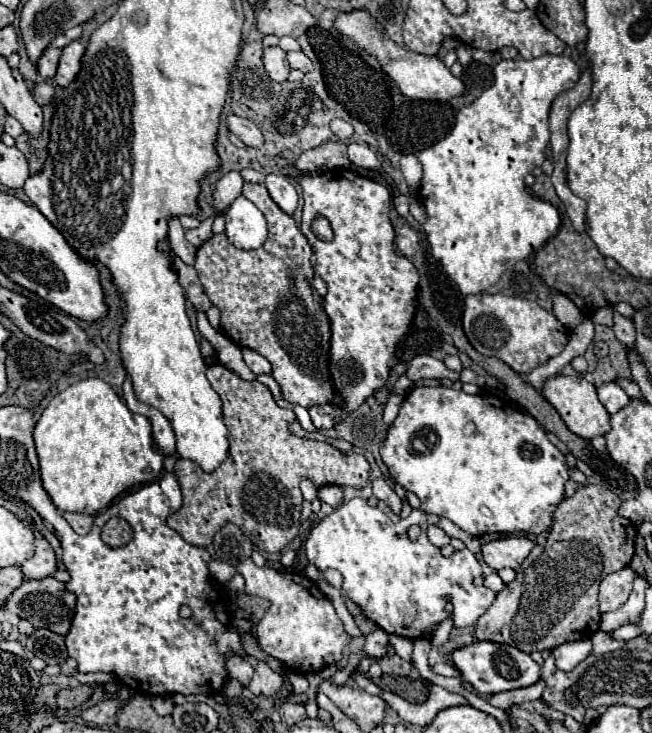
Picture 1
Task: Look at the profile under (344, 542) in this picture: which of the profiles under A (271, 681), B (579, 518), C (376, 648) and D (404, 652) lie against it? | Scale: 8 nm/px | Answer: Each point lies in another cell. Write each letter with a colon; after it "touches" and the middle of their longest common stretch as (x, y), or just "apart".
A: apart
B: touches (483, 614)
C: touches (382, 629)
D: touches (402, 636)

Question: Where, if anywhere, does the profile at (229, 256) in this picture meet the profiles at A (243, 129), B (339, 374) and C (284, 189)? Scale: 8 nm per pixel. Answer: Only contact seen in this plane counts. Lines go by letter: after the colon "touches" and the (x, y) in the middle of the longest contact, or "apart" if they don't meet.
A: apart
B: touches (329, 362)
C: touches (275, 202)

